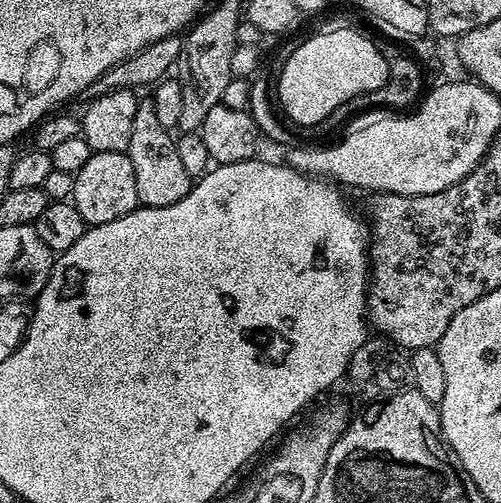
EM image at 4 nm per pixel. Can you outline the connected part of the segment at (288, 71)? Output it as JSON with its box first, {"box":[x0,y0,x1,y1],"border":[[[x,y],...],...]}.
{"box":[278,27,389,129],"border":[[[336,27],[333,31],[320,31],[300,43],[288,55],[284,68],[278,71],[278,93],[280,110],[289,115],[301,129],[308,129],[323,119],[328,119],[339,107],[351,99],[359,100],[366,93],[376,91],[388,80],[389,60],[363,35],[352,27]]]}

